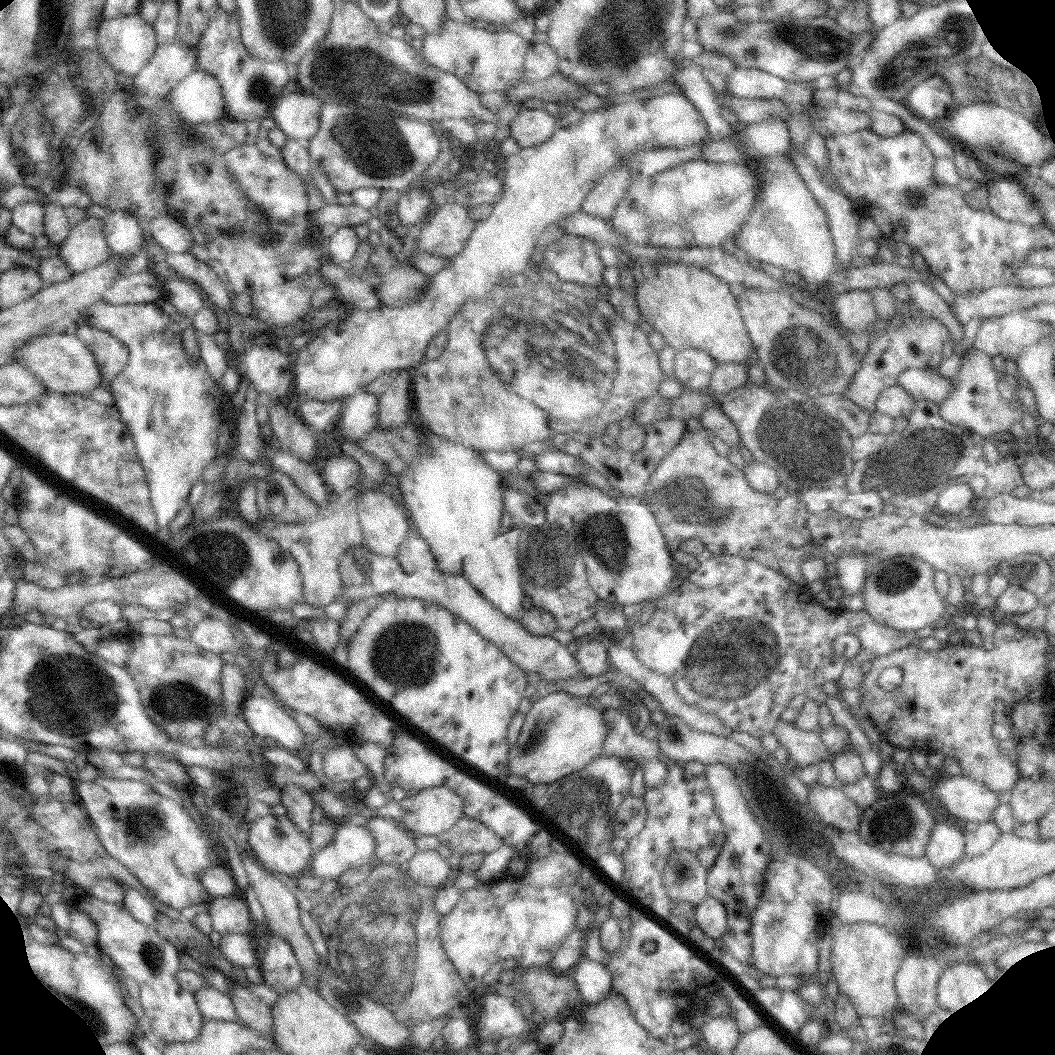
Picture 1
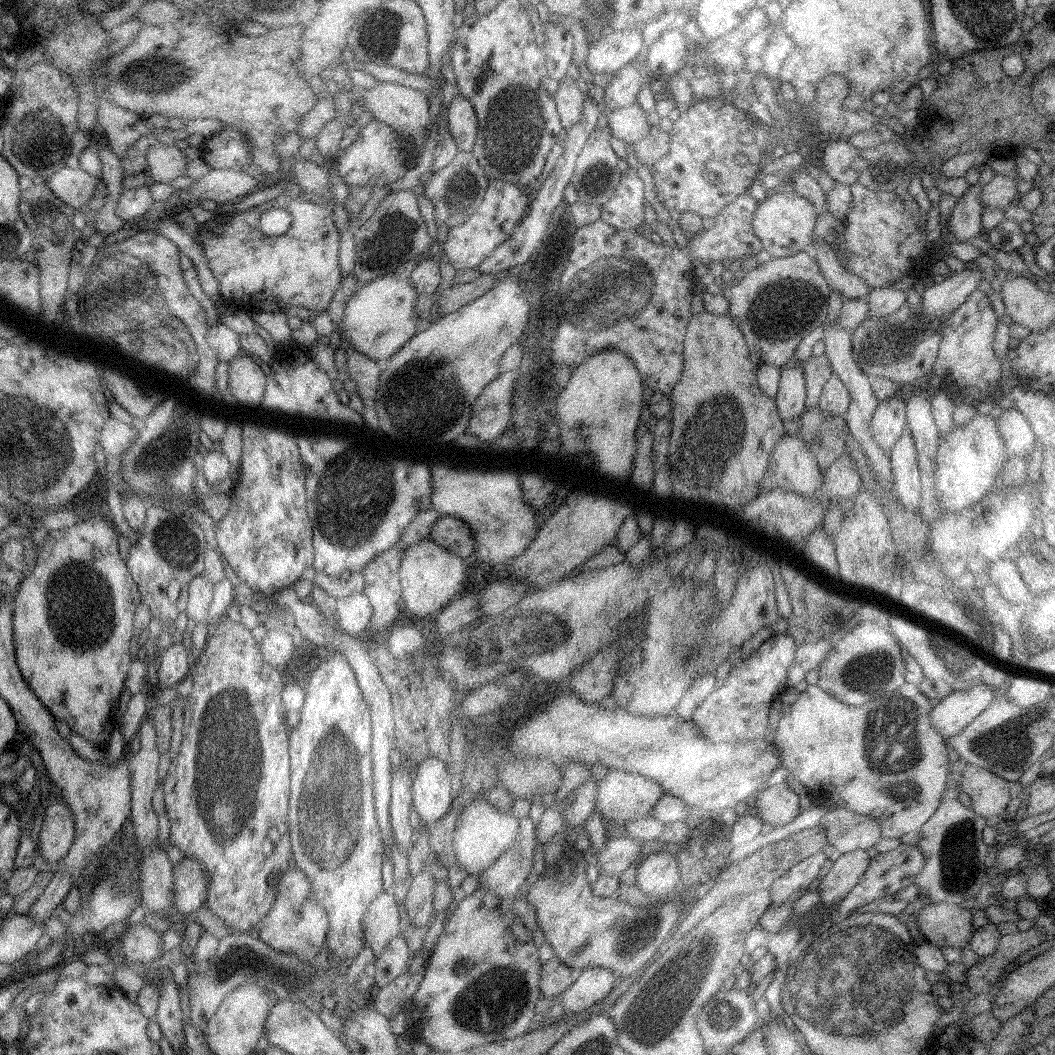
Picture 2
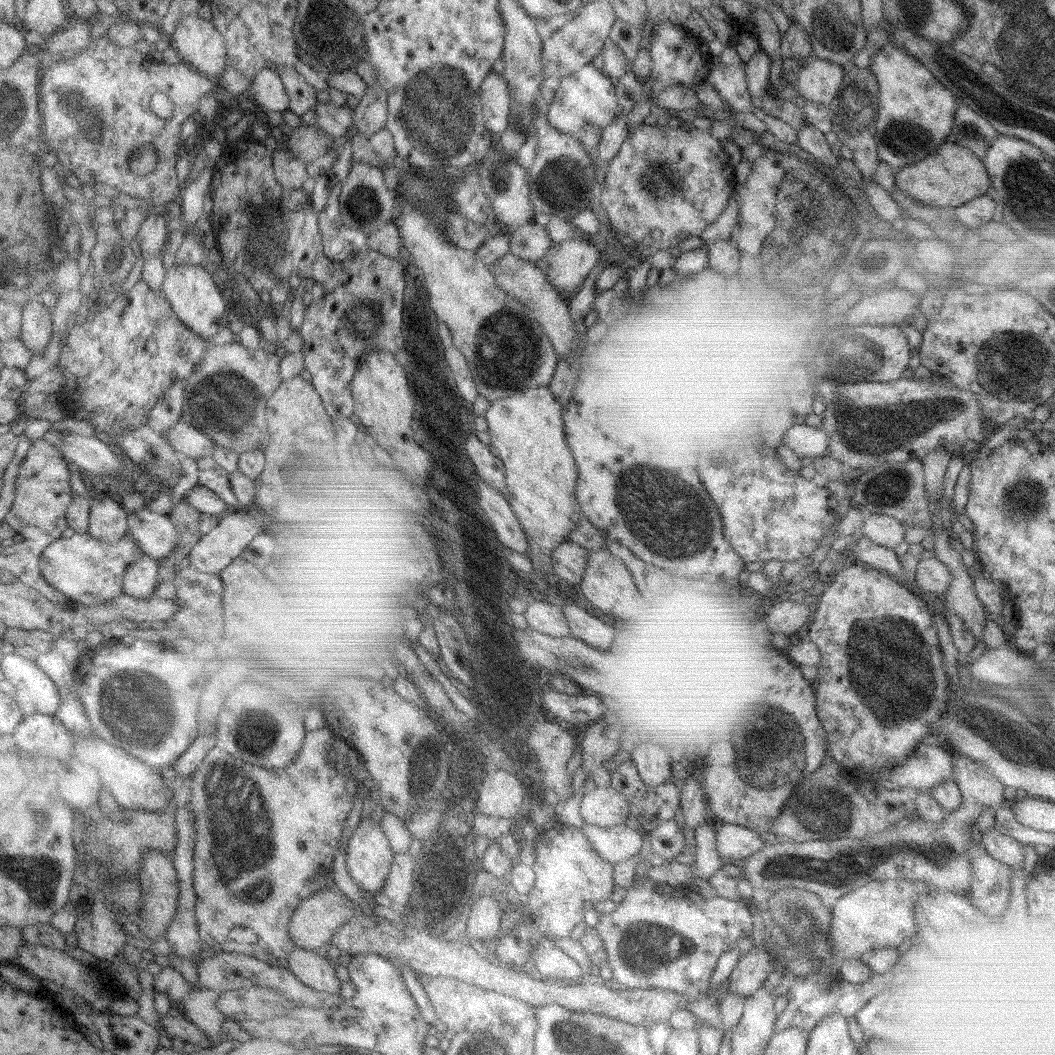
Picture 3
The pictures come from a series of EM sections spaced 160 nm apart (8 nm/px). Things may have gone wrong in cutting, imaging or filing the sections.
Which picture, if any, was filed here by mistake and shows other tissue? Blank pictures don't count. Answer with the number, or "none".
none

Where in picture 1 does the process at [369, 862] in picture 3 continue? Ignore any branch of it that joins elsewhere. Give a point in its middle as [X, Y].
[528, 127]

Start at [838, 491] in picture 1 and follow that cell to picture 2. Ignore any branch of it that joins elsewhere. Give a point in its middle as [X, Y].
[789, 399]

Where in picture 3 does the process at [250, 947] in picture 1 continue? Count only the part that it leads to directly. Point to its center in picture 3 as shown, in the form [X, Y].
[937, 256]

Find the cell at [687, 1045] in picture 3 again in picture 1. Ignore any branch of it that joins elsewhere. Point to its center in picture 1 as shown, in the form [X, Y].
[197, 99]

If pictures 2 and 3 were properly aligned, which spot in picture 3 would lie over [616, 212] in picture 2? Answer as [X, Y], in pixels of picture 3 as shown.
[349, 238]

